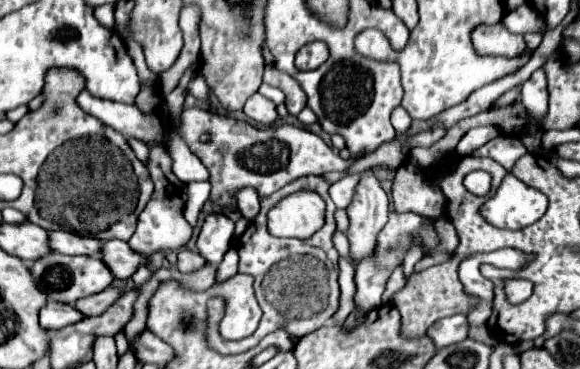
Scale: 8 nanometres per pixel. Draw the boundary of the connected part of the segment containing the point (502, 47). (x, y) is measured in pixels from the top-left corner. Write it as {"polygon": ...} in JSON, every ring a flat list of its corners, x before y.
{"polygon":[[492,24,492,26,476,26,472,30,472,44,478,54,484,56,504,56,514,58,520,56,526,50,526,42,520,34,512,34,506,30,504,24]]}

